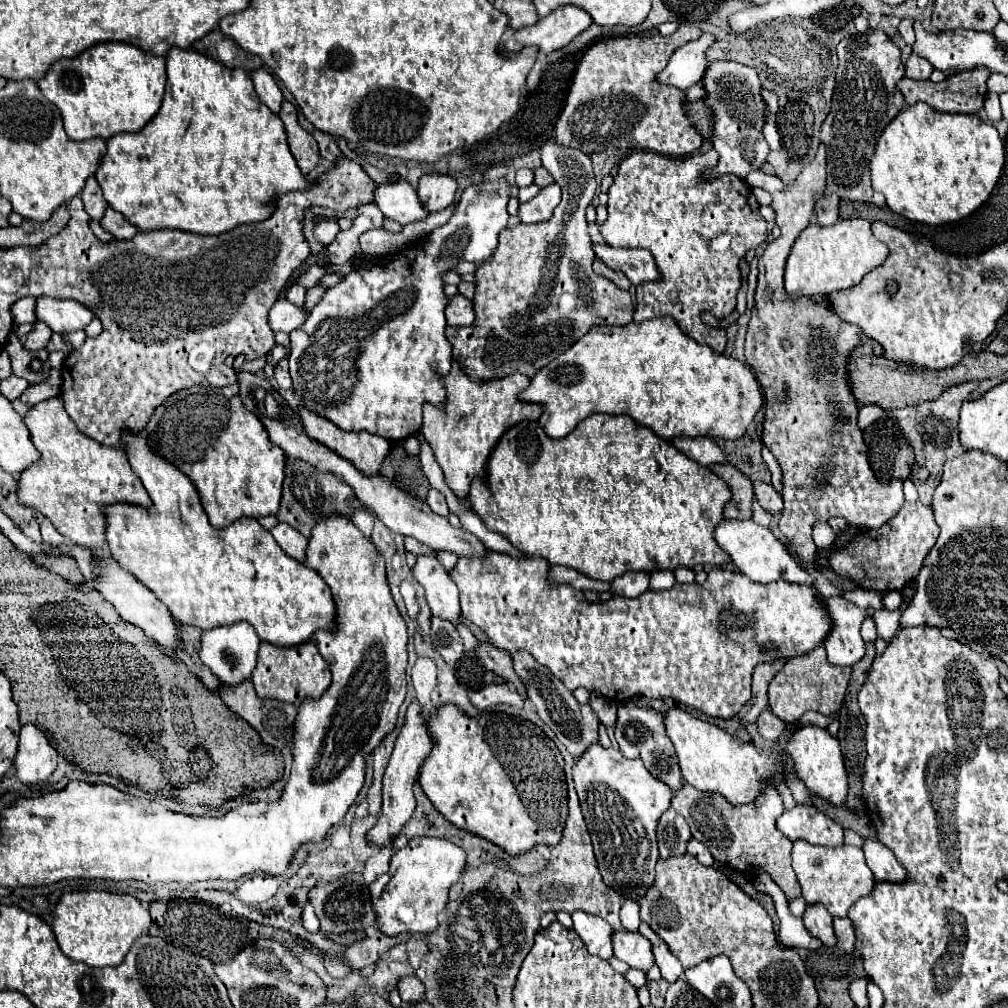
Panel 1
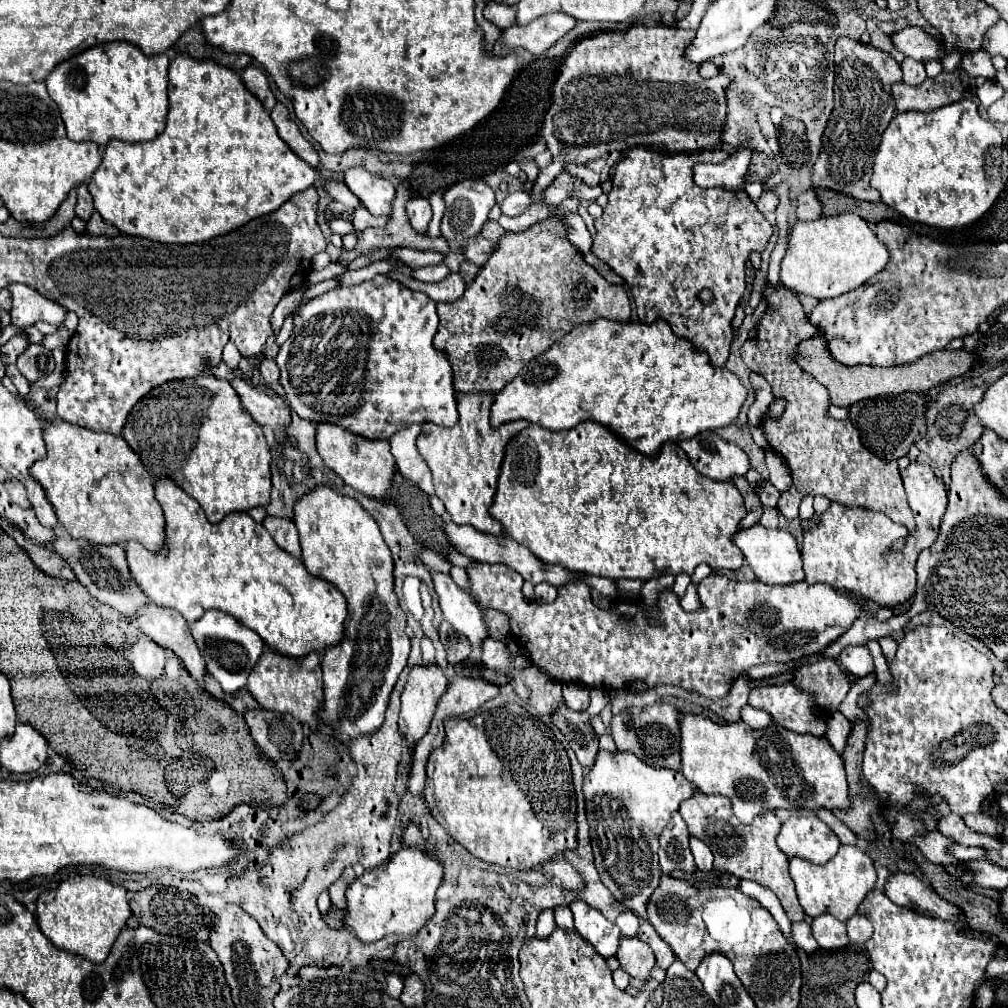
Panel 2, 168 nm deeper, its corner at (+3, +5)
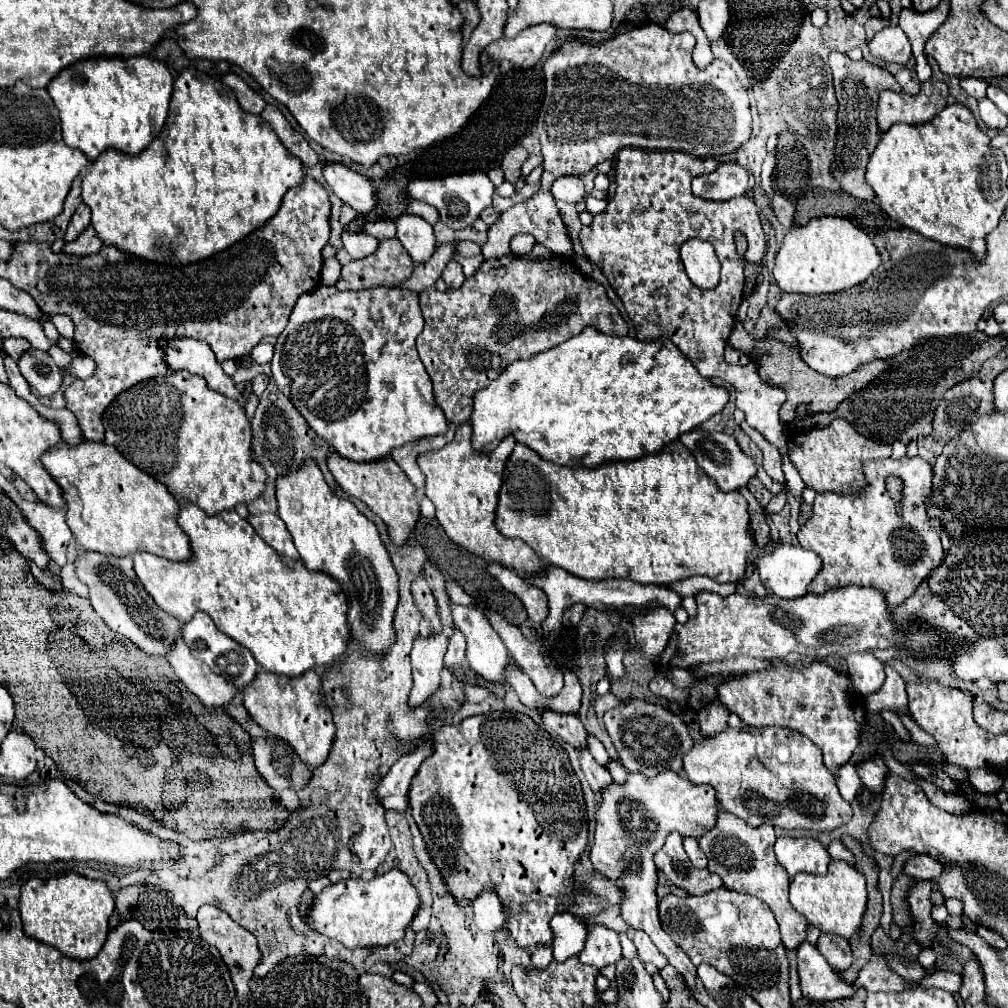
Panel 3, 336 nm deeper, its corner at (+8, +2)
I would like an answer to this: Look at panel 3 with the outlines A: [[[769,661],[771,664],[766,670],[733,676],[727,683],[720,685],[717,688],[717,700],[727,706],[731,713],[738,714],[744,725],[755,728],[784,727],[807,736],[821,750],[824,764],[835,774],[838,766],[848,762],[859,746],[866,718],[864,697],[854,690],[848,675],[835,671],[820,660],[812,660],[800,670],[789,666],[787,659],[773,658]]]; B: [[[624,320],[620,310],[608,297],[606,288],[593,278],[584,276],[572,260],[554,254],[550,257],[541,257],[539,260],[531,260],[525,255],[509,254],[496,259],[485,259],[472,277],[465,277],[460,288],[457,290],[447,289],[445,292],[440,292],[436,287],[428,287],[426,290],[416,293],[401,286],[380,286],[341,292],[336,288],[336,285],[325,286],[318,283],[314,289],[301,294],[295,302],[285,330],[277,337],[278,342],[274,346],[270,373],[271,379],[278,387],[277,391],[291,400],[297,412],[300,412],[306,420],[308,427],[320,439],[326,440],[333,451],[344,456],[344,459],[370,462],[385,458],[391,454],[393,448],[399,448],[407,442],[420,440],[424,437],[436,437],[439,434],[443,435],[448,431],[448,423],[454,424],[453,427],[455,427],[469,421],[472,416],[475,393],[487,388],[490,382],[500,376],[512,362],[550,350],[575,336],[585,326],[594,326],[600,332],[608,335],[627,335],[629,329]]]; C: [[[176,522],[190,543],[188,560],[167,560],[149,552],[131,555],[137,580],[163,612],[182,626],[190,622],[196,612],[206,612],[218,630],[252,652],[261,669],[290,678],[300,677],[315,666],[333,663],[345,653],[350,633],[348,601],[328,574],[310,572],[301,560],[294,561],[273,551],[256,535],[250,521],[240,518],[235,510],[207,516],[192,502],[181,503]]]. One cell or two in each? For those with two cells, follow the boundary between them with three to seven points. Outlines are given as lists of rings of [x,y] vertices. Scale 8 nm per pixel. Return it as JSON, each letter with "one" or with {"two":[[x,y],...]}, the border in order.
{"A":"one","B":{"two":[[419,293],[424,324],[415,340],[415,348],[431,380],[435,401],[449,422]]},"C":"one"}

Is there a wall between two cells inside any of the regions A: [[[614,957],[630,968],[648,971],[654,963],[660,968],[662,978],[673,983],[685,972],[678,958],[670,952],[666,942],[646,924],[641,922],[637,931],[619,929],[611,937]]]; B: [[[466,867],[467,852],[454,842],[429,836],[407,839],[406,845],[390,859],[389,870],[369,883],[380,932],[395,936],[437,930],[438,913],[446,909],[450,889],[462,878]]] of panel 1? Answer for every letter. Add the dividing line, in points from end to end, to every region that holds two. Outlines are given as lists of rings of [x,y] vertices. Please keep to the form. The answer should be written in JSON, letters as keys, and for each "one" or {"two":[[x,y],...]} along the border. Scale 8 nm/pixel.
{"A":{"two":[[637,931],[649,941],[655,962]]},"B":"one"}

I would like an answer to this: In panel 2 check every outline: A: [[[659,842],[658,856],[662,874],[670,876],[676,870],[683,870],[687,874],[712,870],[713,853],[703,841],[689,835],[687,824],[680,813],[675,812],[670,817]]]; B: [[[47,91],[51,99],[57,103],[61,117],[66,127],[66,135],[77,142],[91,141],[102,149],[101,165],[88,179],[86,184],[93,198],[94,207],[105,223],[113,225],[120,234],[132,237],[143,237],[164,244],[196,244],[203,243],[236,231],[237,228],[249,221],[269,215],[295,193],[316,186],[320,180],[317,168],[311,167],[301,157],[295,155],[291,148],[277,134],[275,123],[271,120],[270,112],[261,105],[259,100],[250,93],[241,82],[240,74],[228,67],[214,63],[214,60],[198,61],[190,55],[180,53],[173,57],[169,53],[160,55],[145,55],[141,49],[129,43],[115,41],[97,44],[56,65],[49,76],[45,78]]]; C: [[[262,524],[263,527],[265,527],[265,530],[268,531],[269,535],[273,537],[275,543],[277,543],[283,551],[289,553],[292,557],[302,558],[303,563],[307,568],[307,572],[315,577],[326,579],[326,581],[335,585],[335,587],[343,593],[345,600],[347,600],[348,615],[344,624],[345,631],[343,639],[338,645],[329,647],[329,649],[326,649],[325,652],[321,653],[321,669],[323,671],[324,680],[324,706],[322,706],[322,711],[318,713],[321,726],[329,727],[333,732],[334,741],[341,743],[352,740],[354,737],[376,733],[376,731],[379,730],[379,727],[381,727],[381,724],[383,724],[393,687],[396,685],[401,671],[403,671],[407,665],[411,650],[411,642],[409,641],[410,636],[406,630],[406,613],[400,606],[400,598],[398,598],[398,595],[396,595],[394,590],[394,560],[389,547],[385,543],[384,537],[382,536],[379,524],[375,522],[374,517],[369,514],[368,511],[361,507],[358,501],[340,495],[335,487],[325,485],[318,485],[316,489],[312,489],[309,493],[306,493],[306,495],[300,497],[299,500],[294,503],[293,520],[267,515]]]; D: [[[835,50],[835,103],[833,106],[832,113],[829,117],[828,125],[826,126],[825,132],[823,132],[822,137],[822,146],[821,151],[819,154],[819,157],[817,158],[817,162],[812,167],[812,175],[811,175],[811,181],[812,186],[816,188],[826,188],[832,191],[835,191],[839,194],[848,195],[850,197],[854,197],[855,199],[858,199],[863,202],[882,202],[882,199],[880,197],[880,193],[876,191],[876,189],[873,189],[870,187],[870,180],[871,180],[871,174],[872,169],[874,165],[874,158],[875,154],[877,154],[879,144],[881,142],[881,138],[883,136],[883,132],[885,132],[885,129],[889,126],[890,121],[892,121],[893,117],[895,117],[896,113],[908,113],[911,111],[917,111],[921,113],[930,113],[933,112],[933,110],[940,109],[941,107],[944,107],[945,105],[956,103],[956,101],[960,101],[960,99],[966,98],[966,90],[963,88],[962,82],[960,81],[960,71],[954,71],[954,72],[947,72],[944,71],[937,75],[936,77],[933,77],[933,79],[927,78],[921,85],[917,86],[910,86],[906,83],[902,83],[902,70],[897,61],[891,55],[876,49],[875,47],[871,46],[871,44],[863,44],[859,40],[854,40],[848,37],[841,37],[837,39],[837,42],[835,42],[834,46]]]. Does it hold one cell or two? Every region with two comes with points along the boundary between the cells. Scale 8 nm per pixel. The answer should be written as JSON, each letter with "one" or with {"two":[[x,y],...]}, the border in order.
{"A":{"two":[[690,836],[688,838],[690,853],[698,869]]},"B":{"two":[[171,57],[167,68],[169,106],[162,131],[147,141],[113,138],[103,149]]},"C":{"two":[[293,520],[298,539],[302,557]]},"D":{"two":[[901,82],[897,81],[891,86],[891,94],[897,112]]}}

